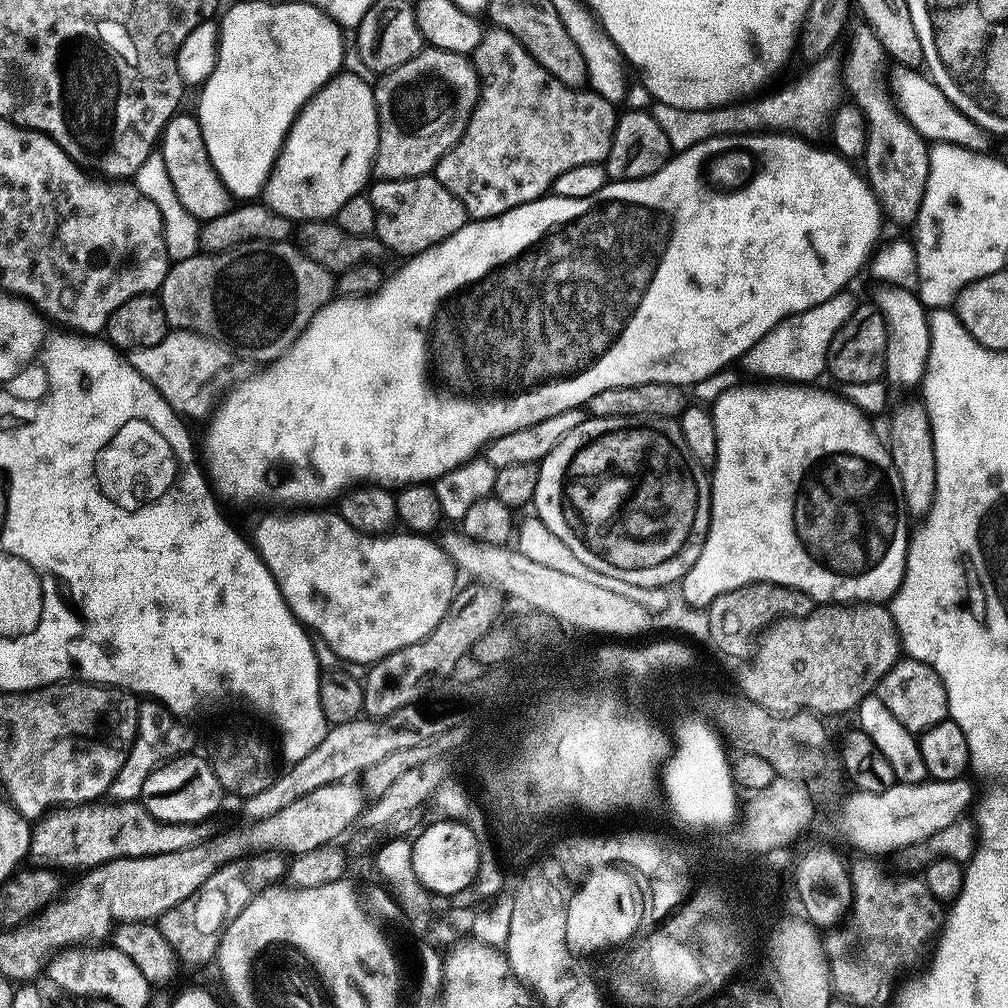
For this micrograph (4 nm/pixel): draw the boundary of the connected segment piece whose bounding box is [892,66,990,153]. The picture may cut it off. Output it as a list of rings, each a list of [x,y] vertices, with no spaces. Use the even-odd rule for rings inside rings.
[[[896,66],[893,69],[892,92],[896,95],[895,107],[910,122],[910,126],[918,130],[920,136],[929,142],[956,144],[975,153],[983,153],[987,149],[984,147],[988,144],[987,140],[990,140],[989,133],[979,128],[966,114],[959,112],[927,75],[911,68]]]

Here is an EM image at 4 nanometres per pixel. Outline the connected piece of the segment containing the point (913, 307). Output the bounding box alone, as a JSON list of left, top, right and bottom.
[870,286,929,385]

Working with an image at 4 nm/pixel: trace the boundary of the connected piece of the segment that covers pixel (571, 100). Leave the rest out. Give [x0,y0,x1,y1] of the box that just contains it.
[434,26,618,220]

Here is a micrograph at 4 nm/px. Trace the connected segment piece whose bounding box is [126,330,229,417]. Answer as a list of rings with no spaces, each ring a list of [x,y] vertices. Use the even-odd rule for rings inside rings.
[[[172,330],[166,338],[162,338],[162,342],[158,342],[158,346],[134,350],[127,353],[126,358],[134,370],[138,370],[138,374],[142,374],[142,378],[146,378],[146,382],[150,382],[150,386],[154,386],[162,398],[166,398],[168,405],[177,414],[200,416],[204,411],[209,411],[207,392],[212,379],[228,364],[229,349],[224,349],[218,341],[212,339],[216,338],[198,332]]]

